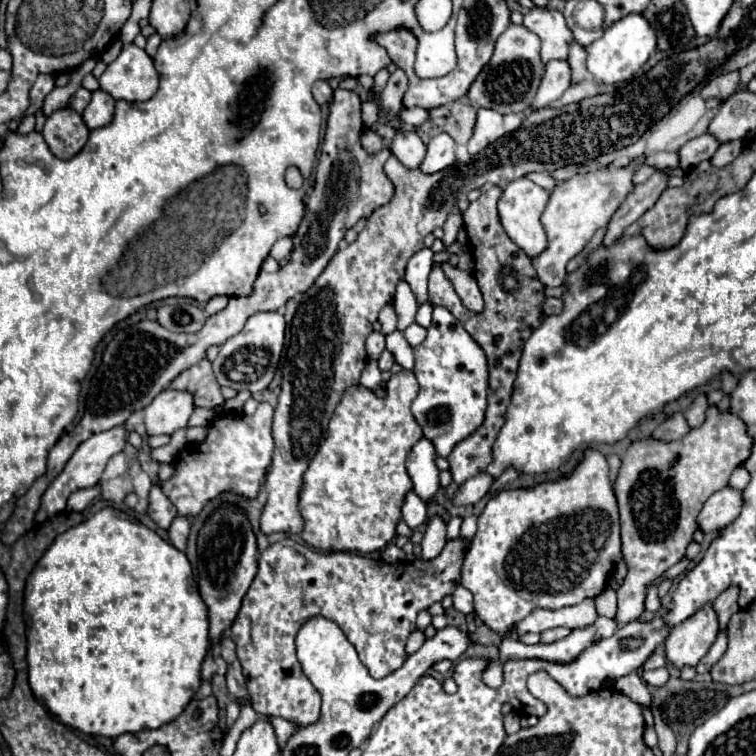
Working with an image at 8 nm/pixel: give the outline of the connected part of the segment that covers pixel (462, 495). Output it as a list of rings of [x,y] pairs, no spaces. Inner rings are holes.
[[[479,473],[473,479],[467,479],[465,483],[461,483],[455,495],[451,497],[451,501],[455,505],[475,505],[489,491],[491,483],[493,483],[493,477],[487,477],[487,473]]]

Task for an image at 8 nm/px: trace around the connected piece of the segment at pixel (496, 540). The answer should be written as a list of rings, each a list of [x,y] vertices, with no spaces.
[[[587,451],[583,461],[575,467],[575,471],[569,477],[563,477],[559,481],[553,483],[541,483],[533,489],[517,489],[517,491],[501,491],[499,495],[491,497],[489,503],[485,505],[483,513],[477,519],[477,533],[471,539],[469,551],[465,553],[463,559],[463,567],[461,567],[461,585],[465,589],[469,589],[473,593],[473,605],[475,605],[475,615],[485,621],[489,625],[489,629],[497,631],[497,633],[507,633],[511,631],[511,627],[515,627],[521,619],[525,619],[533,609],[541,607],[541,609],[561,609],[567,605],[575,605],[581,603],[587,597],[597,597],[605,587],[607,587],[607,579],[611,577],[611,573],[615,571],[617,563],[623,559],[621,555],[621,539],[619,539],[619,513],[617,513],[617,499],[613,493],[613,487],[609,483],[609,467],[607,467],[607,459],[605,455],[601,455],[599,451]]]

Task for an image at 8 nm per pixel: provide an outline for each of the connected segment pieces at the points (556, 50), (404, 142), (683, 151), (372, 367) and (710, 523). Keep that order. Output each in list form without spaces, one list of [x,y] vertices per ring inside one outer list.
[[[533,7],[523,17],[523,25],[541,39],[543,63],[549,63],[549,59],[567,59],[573,33],[567,27],[561,11],[549,7]]]
[[[399,131],[393,137],[391,153],[409,169],[417,169],[425,157],[425,145],[415,131]]]
[[[707,133],[697,137],[697,139],[691,139],[689,143],[685,143],[679,149],[679,167],[683,171],[687,171],[691,167],[697,167],[697,163],[701,163],[705,159],[711,159],[717,147],[719,147],[719,143]]]
[[[375,361],[367,363],[367,367],[365,367],[363,375],[361,375],[361,385],[367,387],[367,389],[371,389],[371,391],[377,389],[377,387],[381,387],[381,371],[379,371],[379,367],[377,367]]]
[[[725,487],[707,499],[707,503],[697,515],[697,527],[703,533],[719,531],[733,523],[733,519],[737,519],[737,515],[741,513],[741,505],[743,505],[741,493],[737,489]]]

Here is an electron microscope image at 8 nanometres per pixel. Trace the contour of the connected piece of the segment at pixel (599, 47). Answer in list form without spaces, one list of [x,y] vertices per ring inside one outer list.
[[[629,13],[627,17],[609,25],[597,41],[587,47],[587,69],[597,77],[599,83],[619,85],[629,81],[657,51],[657,35],[653,35],[653,27],[643,17],[643,13]]]

